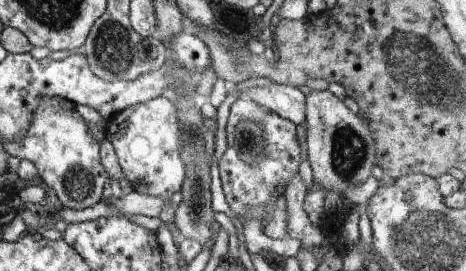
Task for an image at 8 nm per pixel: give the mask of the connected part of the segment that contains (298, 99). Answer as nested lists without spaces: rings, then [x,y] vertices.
[[[281,83],[268,84],[268,86],[254,86],[242,92],[242,97],[248,98],[264,108],[274,111],[282,118],[288,118],[296,125],[306,125],[307,97],[292,85]]]

